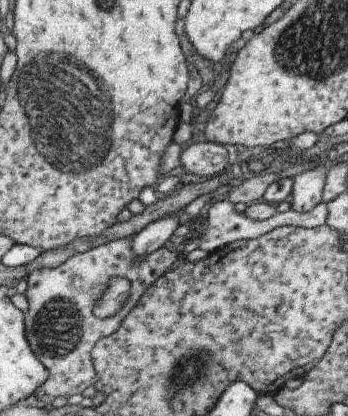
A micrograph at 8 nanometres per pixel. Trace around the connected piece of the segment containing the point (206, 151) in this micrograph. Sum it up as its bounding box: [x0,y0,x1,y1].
[179,142,231,177]

